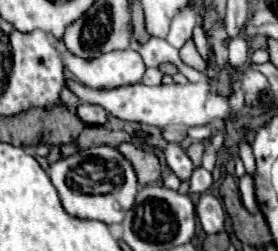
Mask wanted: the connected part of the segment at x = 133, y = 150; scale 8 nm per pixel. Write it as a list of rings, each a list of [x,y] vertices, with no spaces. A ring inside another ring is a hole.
[[[131,142],[119,144],[117,150],[133,164],[133,170],[137,172],[137,180],[139,180],[141,186],[159,180],[159,176],[161,176],[161,166],[159,166],[159,160],[157,160],[155,154],[145,152],[143,148],[139,148],[139,146],[131,144]]]

